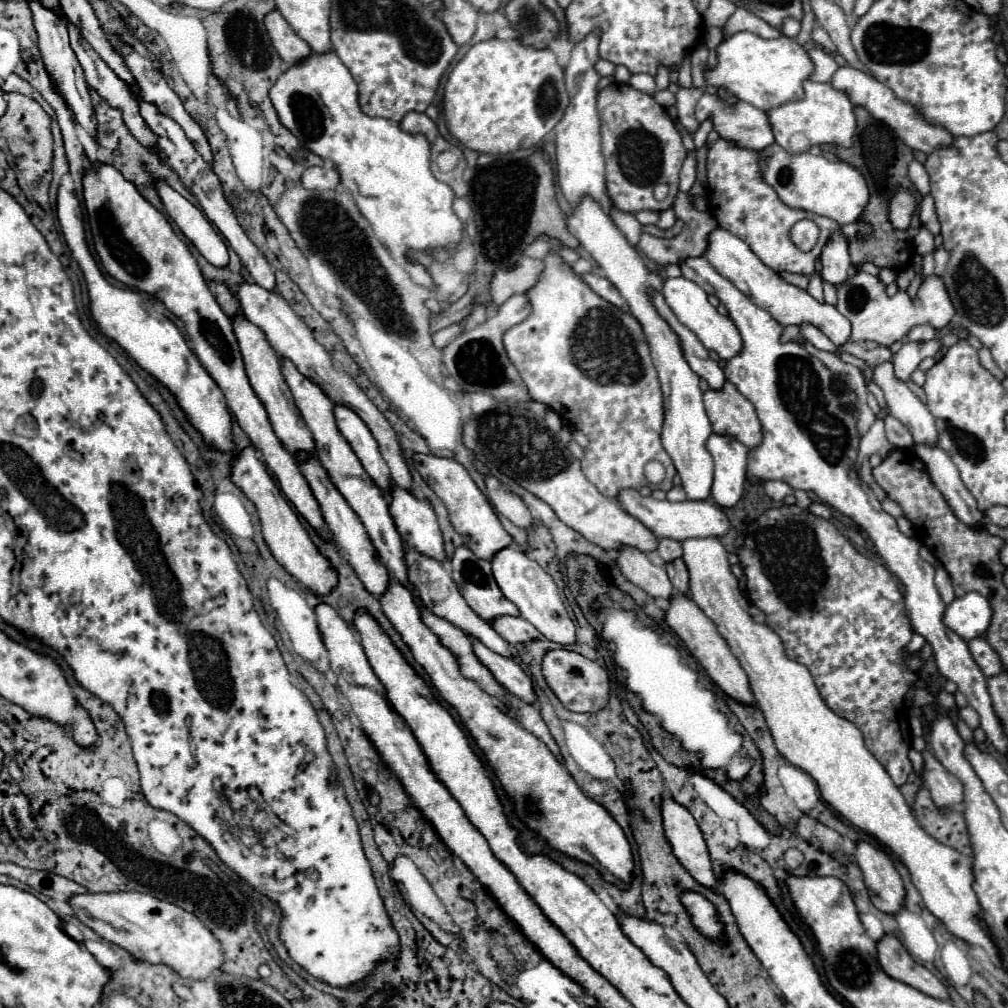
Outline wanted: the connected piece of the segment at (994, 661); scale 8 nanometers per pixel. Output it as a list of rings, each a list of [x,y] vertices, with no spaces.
[[[985,637],[971,639],[969,641],[969,651],[971,651],[973,659],[977,661],[977,665],[981,667],[985,677],[993,677],[993,675],[999,675],[1003,671],[999,655],[995,653],[995,649],[991,649],[991,645],[985,641]]]

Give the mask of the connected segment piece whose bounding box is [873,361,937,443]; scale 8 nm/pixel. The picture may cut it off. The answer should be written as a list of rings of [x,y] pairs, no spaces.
[[[891,361],[881,363],[873,369],[873,381],[885,393],[889,415],[899,419],[911,431],[915,443],[937,443],[933,415],[907,387],[907,383],[895,377]]]

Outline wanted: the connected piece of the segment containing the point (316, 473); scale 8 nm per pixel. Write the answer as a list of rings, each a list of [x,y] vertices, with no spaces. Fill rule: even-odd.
[[[311,457],[311,461],[307,461],[307,465],[299,465],[303,477],[307,479],[315,499],[319,501],[319,507],[323,511],[325,523],[333,535],[335,545],[345,553],[349,565],[355,569],[357,577],[363,581],[363,585],[367,587],[367,591],[371,591],[373,595],[381,595],[387,589],[389,583],[389,571],[385,569],[385,565],[375,557],[375,549],[371,539],[367,537],[367,531],[363,527],[363,523],[359,521],[359,517],[355,515],[355,511],[349,507],[349,503],[343,499],[343,495],[335,489],[335,485],[331,485],[331,479],[327,477],[327,471],[323,469],[321,461],[317,457]]]

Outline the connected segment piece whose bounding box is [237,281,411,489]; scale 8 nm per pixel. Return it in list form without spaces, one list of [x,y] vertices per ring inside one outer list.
[[[243,281],[241,287],[237,289],[237,299],[241,303],[241,311],[243,315],[255,323],[257,327],[261,327],[267,335],[267,341],[271,343],[271,347],[291,359],[295,363],[295,367],[305,375],[309,377],[311,381],[315,381],[325,393],[327,397],[333,401],[333,403],[341,403],[341,405],[347,405],[349,409],[353,409],[363,421],[365,425],[369,427],[369,431],[373,433],[373,437],[377,439],[379,443],[379,449],[381,449],[381,455],[385,459],[385,463],[389,465],[389,471],[391,471],[391,479],[399,485],[399,487],[405,487],[409,489],[411,487],[411,473],[405,465],[405,459],[401,455],[401,447],[397,443],[397,437],[395,437],[395,431],[393,427],[389,425],[389,421],[385,419],[385,415],[371,403],[371,399],[359,389],[359,385],[355,385],[355,381],[351,381],[351,377],[347,377],[347,373],[343,373],[343,369],[335,369],[329,353],[323,349],[323,345],[319,345],[311,333],[311,329],[307,329],[307,325],[303,325],[303,319],[301,317],[295,317],[295,311],[287,305],[287,301],[283,301],[283,297],[279,297],[279,293],[271,293],[269,289],[263,289],[261,285],[255,285],[255,283],[247,283]]]

